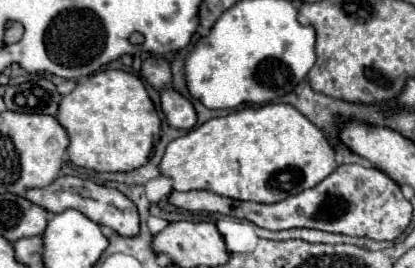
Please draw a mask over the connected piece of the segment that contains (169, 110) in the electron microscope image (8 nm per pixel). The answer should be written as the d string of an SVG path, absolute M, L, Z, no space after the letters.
M174 87L162 93L162 111L174 129L192 129L198 121L192 101L178 93Z

